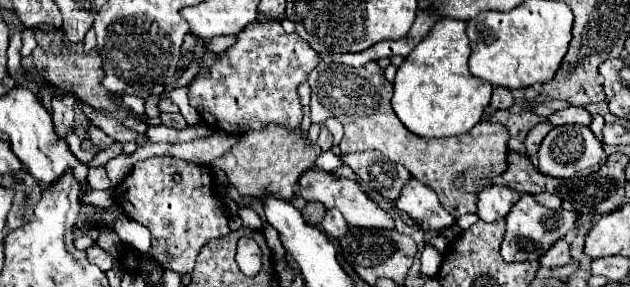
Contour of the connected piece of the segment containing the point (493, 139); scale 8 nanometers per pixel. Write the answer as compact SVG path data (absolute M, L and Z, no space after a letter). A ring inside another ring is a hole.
M321 62L313 74L309 74L307 78L309 86L311 86L311 118L313 124L321 124L325 118L333 116L337 118L343 128L345 128L345 136L339 142L341 152L363 152L369 148L375 148L379 152L383 152L391 162L403 164L417 180L429 184L439 200L441 206L445 210L449 210L451 216L455 216L455 220L463 214L475 212L477 210L477 194L487 188L493 186L493 178L501 176L507 170L507 154L509 154L509 130L501 124L493 124L493 122L481 122L477 126L473 126L473 130L467 136L461 138L443 138L443 140L425 140L425 138L417 138L413 132L409 132L401 120L397 118L397 114L391 110L391 96L393 96L393 84L387 82L383 68L373 62L373 66L361 66L361 68L351 68L345 64L335 64L335 62Z

